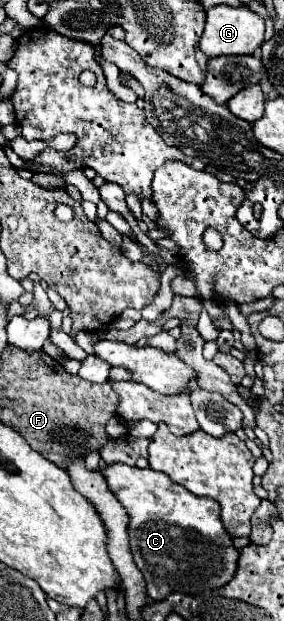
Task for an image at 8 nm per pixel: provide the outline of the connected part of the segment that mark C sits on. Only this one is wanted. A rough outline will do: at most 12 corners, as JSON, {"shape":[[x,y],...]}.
{"shape":[[105,466],[149,598],[221,588],[239,552],[219,504]]}

